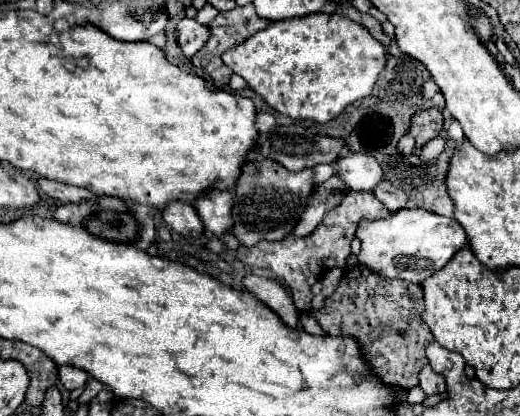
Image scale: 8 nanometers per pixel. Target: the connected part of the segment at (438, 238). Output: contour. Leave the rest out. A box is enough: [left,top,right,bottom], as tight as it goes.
[357,208,467,282]

